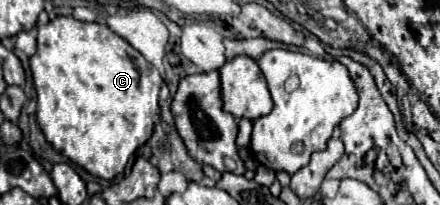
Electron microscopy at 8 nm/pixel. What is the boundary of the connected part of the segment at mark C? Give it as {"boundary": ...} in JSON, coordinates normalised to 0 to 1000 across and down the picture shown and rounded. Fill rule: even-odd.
{"boundary":[[[132,78],[86,137],[86,244],[68,283],[68,341],[82,420],[82,585],[118,722],[209,859],[255,878],[282,839],[291,771],[345,663],[350,585],[364,546],[364,351],[245,127],[182,107],[164,78]]]}

